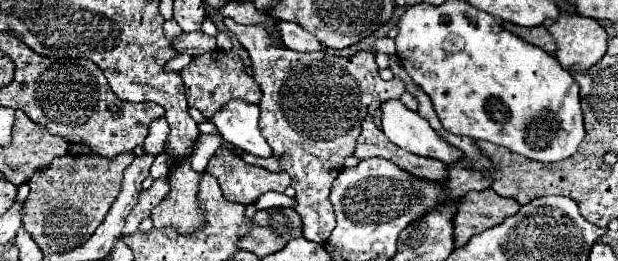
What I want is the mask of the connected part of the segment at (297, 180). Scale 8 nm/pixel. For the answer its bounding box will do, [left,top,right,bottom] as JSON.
[222,17,404,243]

